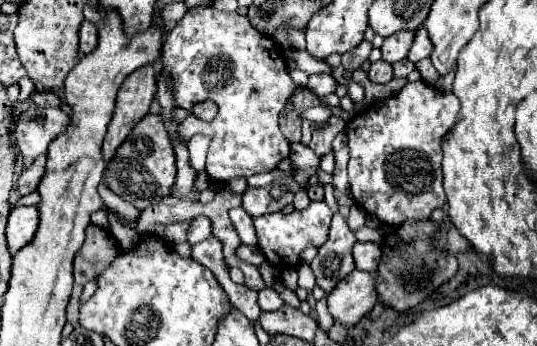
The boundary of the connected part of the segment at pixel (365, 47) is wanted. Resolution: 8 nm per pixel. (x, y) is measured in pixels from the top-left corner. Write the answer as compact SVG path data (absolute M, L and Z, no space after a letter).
M361 41L355 49L343 53L343 67L345 67L347 71L355 71L355 69L359 69L361 63L369 57L371 49L373 49L373 45L371 45L369 41Z

